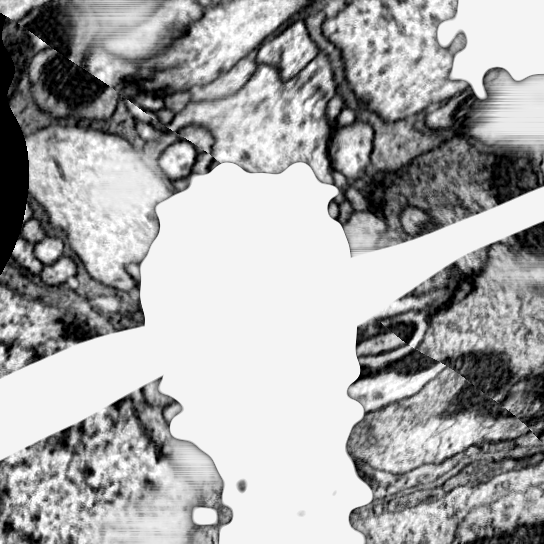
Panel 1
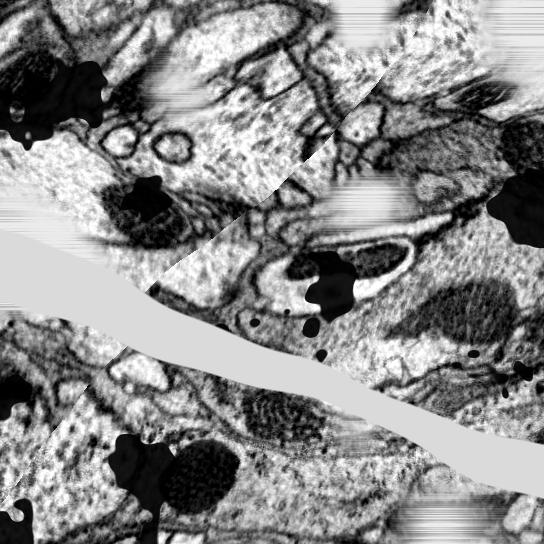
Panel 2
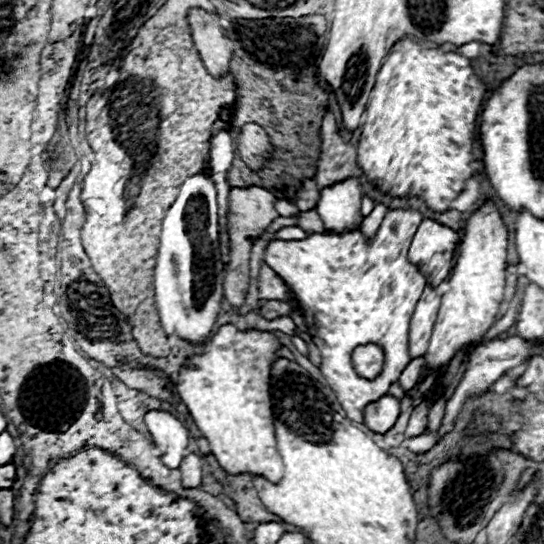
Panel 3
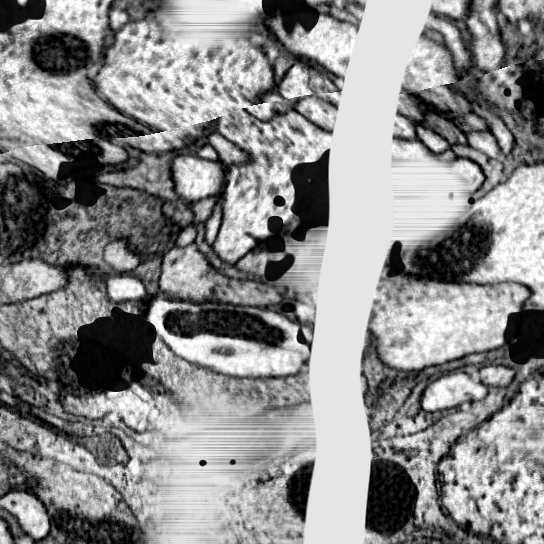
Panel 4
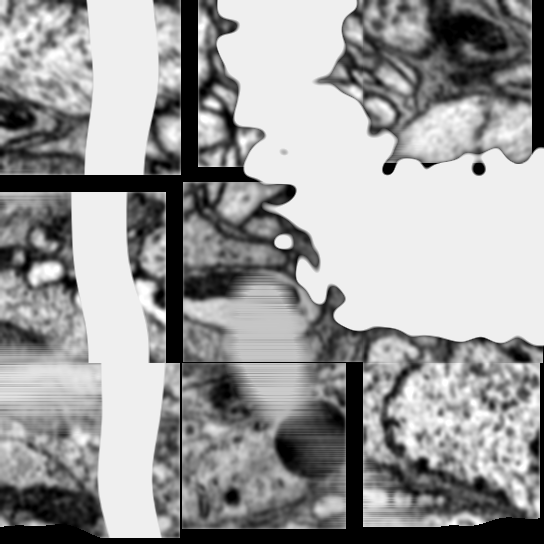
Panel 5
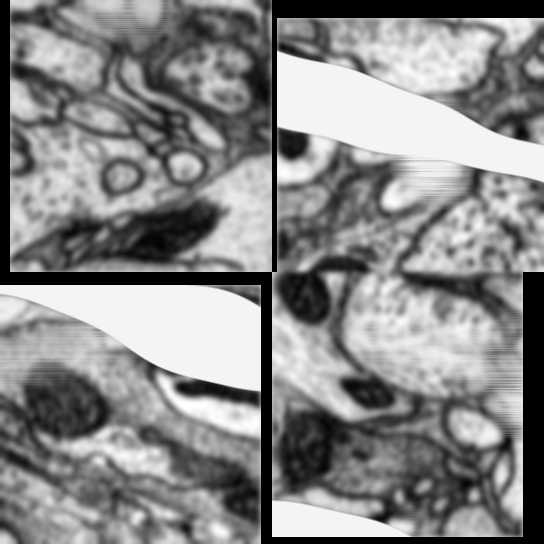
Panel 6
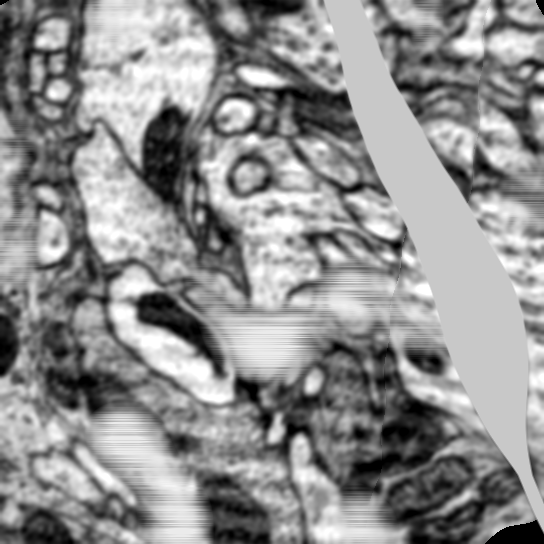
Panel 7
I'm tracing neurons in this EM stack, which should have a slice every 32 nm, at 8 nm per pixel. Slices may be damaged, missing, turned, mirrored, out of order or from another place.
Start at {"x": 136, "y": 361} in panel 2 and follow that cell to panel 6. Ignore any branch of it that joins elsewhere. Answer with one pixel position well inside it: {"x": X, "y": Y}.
{"x": 403, "y": 193}

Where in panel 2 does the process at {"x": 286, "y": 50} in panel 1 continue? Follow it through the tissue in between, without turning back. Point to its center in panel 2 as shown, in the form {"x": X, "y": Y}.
{"x": 275, "y": 74}

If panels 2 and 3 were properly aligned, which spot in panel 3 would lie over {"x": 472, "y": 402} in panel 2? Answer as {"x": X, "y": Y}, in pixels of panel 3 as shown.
{"x": 50, "y": 132}

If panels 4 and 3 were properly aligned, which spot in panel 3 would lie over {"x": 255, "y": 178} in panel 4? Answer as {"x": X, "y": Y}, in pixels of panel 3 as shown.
{"x": 350, "y": 264}

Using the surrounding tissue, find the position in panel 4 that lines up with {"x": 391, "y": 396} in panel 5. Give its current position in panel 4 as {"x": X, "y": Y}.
{"x": 444, "y": 458}

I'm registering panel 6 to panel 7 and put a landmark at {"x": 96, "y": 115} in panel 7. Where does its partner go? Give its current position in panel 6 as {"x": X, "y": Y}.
{"x": 511, "y": 34}

